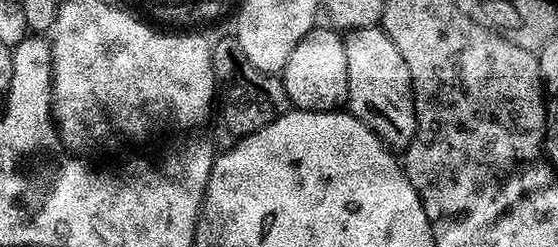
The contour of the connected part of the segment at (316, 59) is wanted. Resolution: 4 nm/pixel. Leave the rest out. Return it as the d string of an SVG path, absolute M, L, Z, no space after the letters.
M315 26L302 38L299 46L291 50L291 58L287 58L279 75L294 109L303 112L340 109L347 101L347 50L344 39L327 26Z

